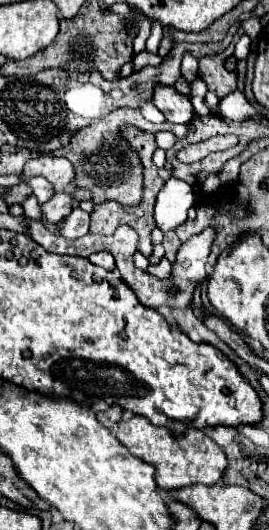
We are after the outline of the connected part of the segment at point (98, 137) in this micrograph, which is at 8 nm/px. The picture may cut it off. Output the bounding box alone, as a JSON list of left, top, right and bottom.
[55,107,187,205]

